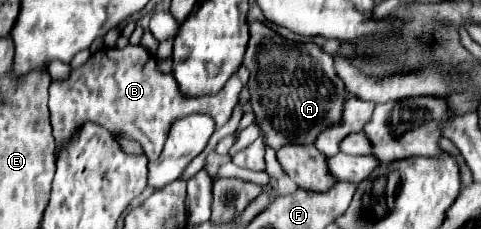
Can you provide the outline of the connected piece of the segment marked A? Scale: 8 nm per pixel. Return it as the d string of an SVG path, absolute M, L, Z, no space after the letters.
M261 21L249 23L249 45L245 51L243 65L251 71L249 77L249 95L251 95L251 107L255 113L255 123L259 125L265 145L273 147L275 151L285 145L311 145L315 143L317 135L325 129L333 127L341 121L343 105L347 99L345 83L337 81L337 73L333 69L333 57L325 53L317 43L293 43L283 37L279 37L275 31L271 31Z

